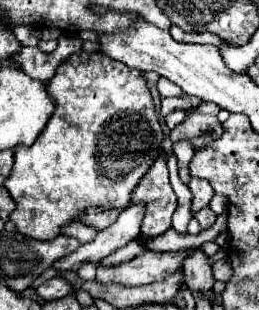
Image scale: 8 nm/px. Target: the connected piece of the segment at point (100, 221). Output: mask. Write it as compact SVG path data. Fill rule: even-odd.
M87 209L85 217L83 217L83 223L93 225L93 227L97 227L97 229L101 231L101 229L109 227L111 223L115 223L117 215L119 215L119 209L107 209L107 211L101 211L101 209Z

